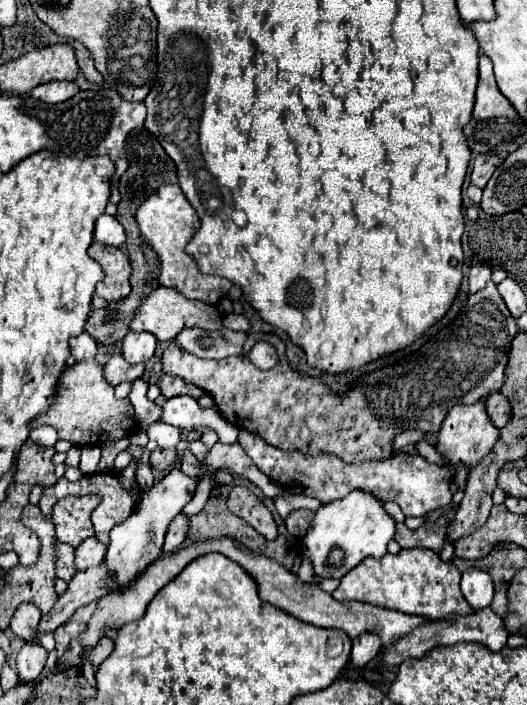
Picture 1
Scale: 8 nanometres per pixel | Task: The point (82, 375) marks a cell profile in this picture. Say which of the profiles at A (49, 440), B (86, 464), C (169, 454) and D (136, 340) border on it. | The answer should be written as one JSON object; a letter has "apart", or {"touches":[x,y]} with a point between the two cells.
{"A":{"touches":[50,426]},"B":{"touches":[90,445]},"C":"apart","D":"apart"}

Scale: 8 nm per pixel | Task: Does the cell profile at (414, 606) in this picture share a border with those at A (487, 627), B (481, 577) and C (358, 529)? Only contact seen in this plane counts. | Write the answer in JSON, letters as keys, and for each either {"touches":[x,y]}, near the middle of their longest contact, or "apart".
{"A":{"touches":[449,617]},"B":{"touches":[463,594]},"C":{"touches":[361,561]}}

